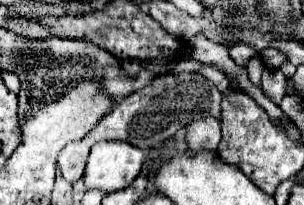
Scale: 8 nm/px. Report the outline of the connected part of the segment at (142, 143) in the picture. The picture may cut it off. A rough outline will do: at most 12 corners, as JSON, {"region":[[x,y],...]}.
{"region":[[195,73],[161,75],[127,95],[59,153],[69,183],[97,141],[151,149],[207,115],[219,91]]}

